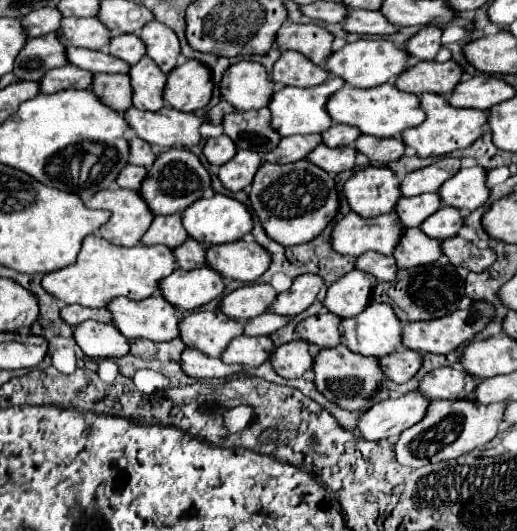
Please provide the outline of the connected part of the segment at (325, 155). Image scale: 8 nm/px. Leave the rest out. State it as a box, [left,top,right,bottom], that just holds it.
[306,143,356,173]

